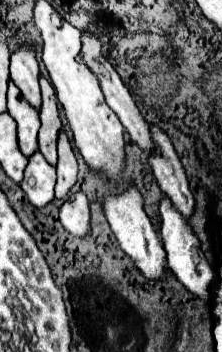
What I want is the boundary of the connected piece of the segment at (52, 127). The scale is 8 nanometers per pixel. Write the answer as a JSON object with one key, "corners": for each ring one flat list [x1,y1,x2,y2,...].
{"corners":[[41,77,41,93,43,93,43,107,41,107,41,129,39,129,39,151,43,153,45,161,53,167,57,165,57,137,61,131,61,119,57,111,57,95,49,79]]}

